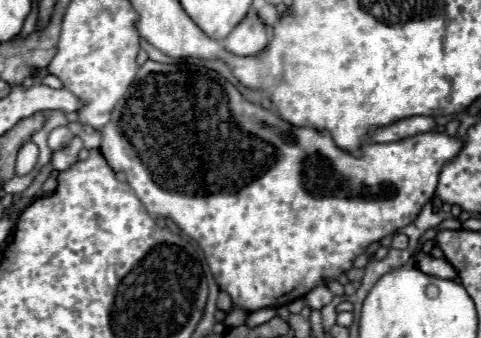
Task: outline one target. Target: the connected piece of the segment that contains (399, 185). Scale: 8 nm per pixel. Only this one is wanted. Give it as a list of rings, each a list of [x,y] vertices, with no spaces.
[[[146,61],[136,73],[136,83],[130,85],[130,89],[120,99],[120,103],[114,107],[114,115],[116,113],[120,119],[120,133],[118,133],[118,125],[112,125],[112,133],[104,133],[100,145],[100,151],[108,161],[108,165],[114,171],[126,173],[128,185],[136,191],[138,199],[144,203],[146,211],[154,219],[170,217],[188,237],[198,241],[218,287],[232,297],[232,303],[236,307],[242,307],[250,313],[264,307],[282,307],[282,297],[284,297],[284,305],[290,305],[294,299],[304,297],[312,287],[324,285],[324,279],[336,279],[338,275],[346,273],[352,267],[352,261],[358,255],[362,255],[368,249],[368,245],[380,241],[390,233],[396,233],[400,227],[410,225],[418,217],[420,209],[434,197],[442,167],[448,161],[452,161],[464,147],[464,141],[460,137],[452,137],[446,133],[420,133],[394,143],[366,143],[362,155],[352,157],[342,149],[338,149],[336,143],[330,139],[330,135],[326,135],[324,131],[316,131],[312,127],[294,127],[286,123],[272,109],[264,109],[262,105],[246,101],[240,95],[240,91],[216,71],[210,73],[210,69],[192,65],[188,61],[180,61],[176,65]]]

